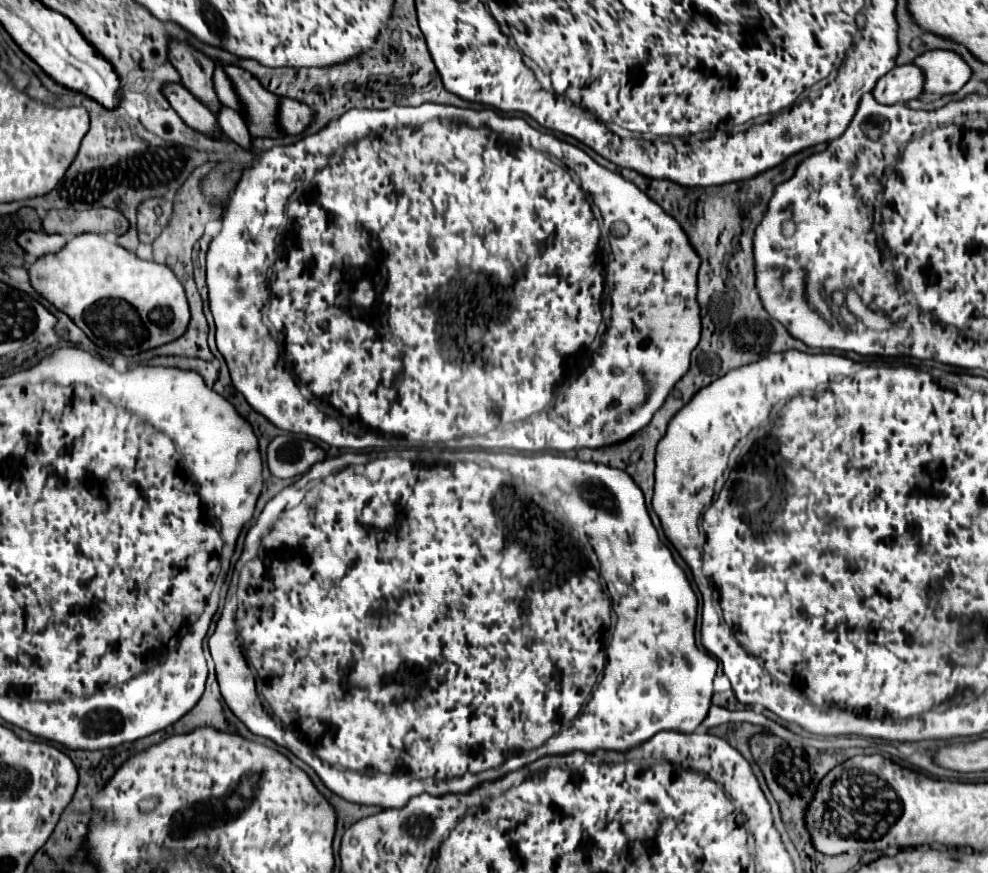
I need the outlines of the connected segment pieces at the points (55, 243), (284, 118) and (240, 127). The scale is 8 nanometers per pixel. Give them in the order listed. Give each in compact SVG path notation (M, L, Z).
M24 230L16 242L24 248L26 252L26 264L32 264L36 258L50 254L54 250L60 250L66 240L60 234L46 234L46 232L32 232L32 230Z
M280 98L280 128L286 134L302 134L316 118L316 112L304 102Z
M222 106L220 108L220 114L218 114L218 124L222 128L222 132L232 140L232 142L238 142L242 148L250 148L250 134L248 134L248 128L246 124L242 122L240 114L228 106Z

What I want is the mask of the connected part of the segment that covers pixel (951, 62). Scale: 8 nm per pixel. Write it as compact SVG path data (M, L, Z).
M932 50L914 60L924 74L924 92L930 94L956 94L972 76L968 64L954 52Z

